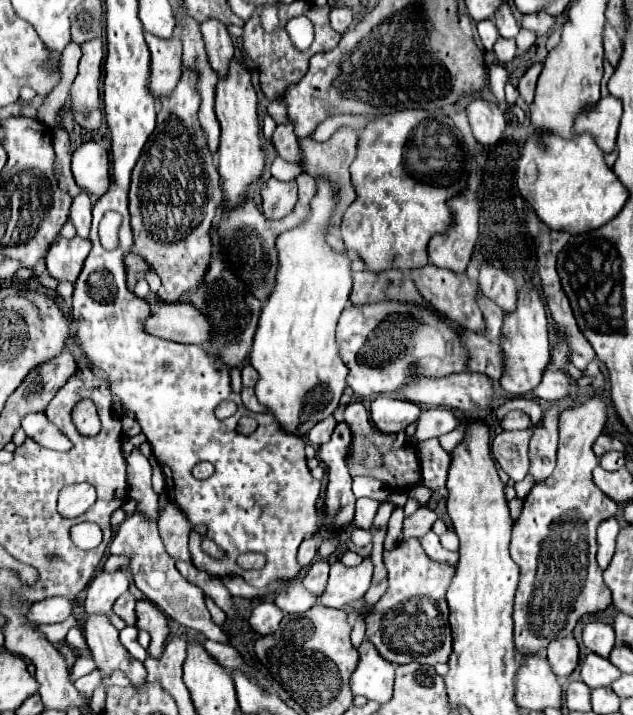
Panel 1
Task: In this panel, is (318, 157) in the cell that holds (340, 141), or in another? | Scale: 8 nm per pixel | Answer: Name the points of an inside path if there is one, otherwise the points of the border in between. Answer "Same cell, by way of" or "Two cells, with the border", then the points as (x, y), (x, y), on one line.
Same cell, by way of (329, 153)

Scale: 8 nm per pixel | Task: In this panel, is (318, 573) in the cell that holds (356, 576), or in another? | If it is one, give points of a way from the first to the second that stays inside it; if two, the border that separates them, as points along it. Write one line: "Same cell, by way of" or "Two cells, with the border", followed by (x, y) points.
Two cells, with the border (319, 598), (322, 596), (322, 593), (324, 593), (327, 587), (331, 561)

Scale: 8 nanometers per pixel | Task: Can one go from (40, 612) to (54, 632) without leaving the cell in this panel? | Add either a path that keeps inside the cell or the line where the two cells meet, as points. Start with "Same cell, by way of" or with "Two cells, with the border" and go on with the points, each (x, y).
Two cells, with the border (37, 625), (61, 623), (64, 622), (66, 619), (69, 619), (75, 613)

